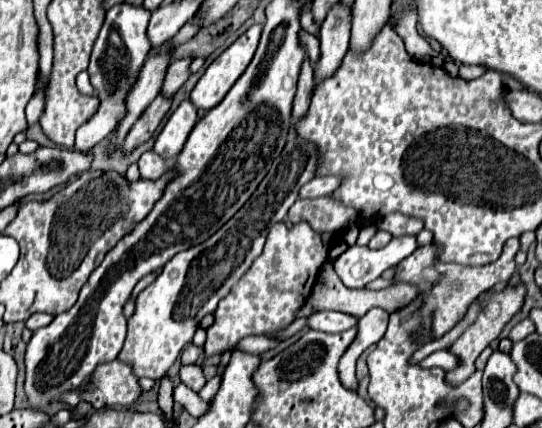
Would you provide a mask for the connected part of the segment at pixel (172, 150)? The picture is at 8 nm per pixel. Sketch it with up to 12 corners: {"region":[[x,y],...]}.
{"region":[[184,100],[158,134],[152,150],[176,158],[198,116]]}

